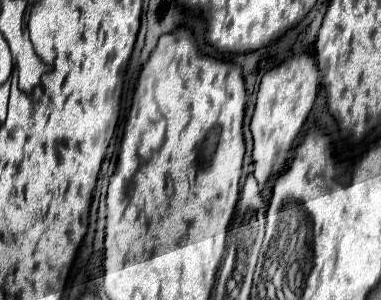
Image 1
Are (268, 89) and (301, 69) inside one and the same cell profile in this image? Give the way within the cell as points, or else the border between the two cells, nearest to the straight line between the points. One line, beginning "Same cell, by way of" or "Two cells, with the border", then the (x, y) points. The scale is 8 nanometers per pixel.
Same cell, by way of (290, 72)

